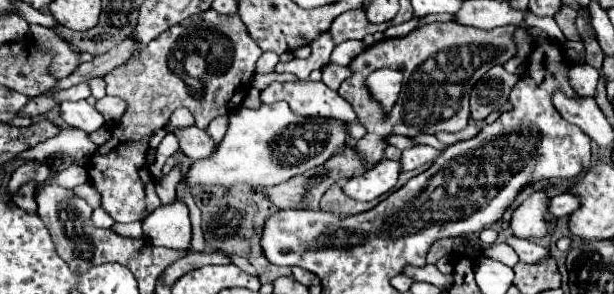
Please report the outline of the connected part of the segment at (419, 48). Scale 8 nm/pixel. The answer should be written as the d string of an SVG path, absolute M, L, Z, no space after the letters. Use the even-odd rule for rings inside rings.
M432 22L432 24L412 30L410 34L406 34L402 38L384 38L384 40L368 46L362 54L358 54L350 62L352 74L350 74L350 78L344 80L338 94L352 104L360 122L366 126L366 136L356 142L356 150L368 162L366 168L370 168L372 164L382 160L382 152L386 148L384 138L388 134L416 136L416 134L436 134L440 130L442 132L464 130L468 124L468 118L470 118L468 98L470 98L470 90L476 84L476 80L482 78L494 64L504 64L506 60L510 60L516 54L516 46L512 42L510 28L514 28L514 26L480 30L480 28L472 28L472 26L462 26L458 22ZM380 68L400 70L404 74L404 86L400 90L400 98L396 100L396 106L390 110L390 114L380 114L380 102L376 102L376 98L372 98L372 94L368 94L368 88L364 88L364 78L368 78L368 74L372 74L374 70L380 70Z

